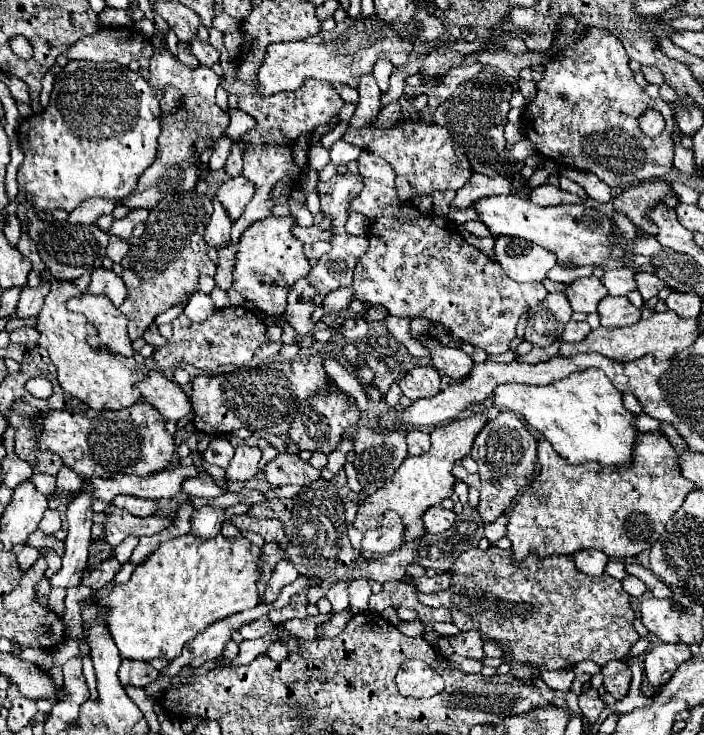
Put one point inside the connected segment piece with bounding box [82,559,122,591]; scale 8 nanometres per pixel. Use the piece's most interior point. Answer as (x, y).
(96, 578)

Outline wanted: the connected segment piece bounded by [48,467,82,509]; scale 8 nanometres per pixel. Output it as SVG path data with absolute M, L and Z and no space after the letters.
M62 467L60 473L56 475L56 487L58 487L58 497L50 499L48 509L58 509L60 505L68 505L72 501L72 493L82 489L82 479L74 475L68 467Z

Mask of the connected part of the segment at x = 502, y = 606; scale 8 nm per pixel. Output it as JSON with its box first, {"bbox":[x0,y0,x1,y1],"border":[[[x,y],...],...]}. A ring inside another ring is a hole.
{"bbox":[418,545,640,673],"border":[[[492,545],[488,551],[470,549],[462,553],[450,569],[450,575],[452,587],[448,591],[438,591],[430,595],[418,593],[418,601],[432,609],[450,609],[456,627],[460,627],[462,631],[478,629],[484,639],[506,647],[512,655],[512,661],[520,665],[530,661],[540,669],[540,673],[570,669],[586,659],[604,667],[608,661],[622,659],[630,651],[630,647],[640,639],[632,625],[636,617],[634,599],[622,589],[622,583],[612,579],[610,575],[582,575],[580,571],[576,571],[574,563],[570,563],[570,557],[552,555],[542,559],[530,553],[522,561],[514,561],[510,549],[504,551]]]}

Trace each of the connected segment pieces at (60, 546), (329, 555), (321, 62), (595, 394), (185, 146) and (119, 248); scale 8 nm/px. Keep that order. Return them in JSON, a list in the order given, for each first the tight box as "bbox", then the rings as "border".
[{"bbox":[27,529,65,557],"border":[[[37,529],[32,533],[27,541],[27,545],[41,549],[44,547],[50,547],[56,551],[56,553],[62,557],[65,552],[65,544],[62,541],[59,541],[52,535],[46,535],[42,530]]]},{"bbox":[248,477,360,583],"border":[[[320,477],[314,483],[302,487],[302,491],[290,499],[270,499],[252,505],[248,511],[250,517],[282,521],[284,533],[290,539],[286,549],[276,543],[264,543],[262,573],[272,573],[280,559],[288,559],[296,571],[308,579],[322,579],[328,583],[342,581],[352,563],[360,557],[348,539],[348,523],[344,517],[344,501],[352,499],[352,495],[356,499],[356,493],[352,493],[348,487],[346,477],[334,477],[330,481]]]},{"bbox":[256,13,412,95],"border":[[[372,13],[370,17],[346,15],[346,19],[338,23],[330,33],[322,31],[310,39],[294,43],[272,43],[258,71],[256,83],[258,91],[264,95],[298,89],[306,77],[358,87],[360,77],[372,73],[372,67],[378,59],[386,59],[394,67],[398,67],[408,61],[410,53],[412,43],[408,39],[400,39],[376,13]]]},{"bbox":[496,369,638,465],"border":[[[586,369],[550,385],[498,385],[496,405],[520,415],[570,463],[596,461],[602,465],[630,465],[634,437],[638,435],[632,425],[634,415],[622,407],[622,393],[598,369]]]},{"bbox":[122,37,230,211],"border":[[[162,37],[160,49],[154,51],[148,69],[150,69],[150,81],[148,81],[150,87],[160,89],[160,91],[166,91],[166,87],[176,87],[182,93],[180,107],[174,113],[168,113],[160,119],[162,133],[158,137],[158,153],[156,153],[154,163],[138,179],[138,187],[136,187],[134,195],[122,199],[126,207],[150,211],[166,195],[190,191],[196,187],[200,155],[204,153],[204,149],[212,147],[224,135],[224,131],[230,123],[230,117],[214,101],[214,91],[220,83],[220,77],[204,65],[198,65],[192,69],[192,67],[186,67],[180,61],[176,61],[164,43],[164,37]]]},{"bbox":[106,237,128,263],"border":[[[110,237],[110,247],[108,247],[108,251],[106,251],[106,255],[114,261],[114,263],[120,263],[124,257],[126,257],[126,253],[128,253],[128,247],[126,247],[126,243],[122,243],[118,237]]]}]

